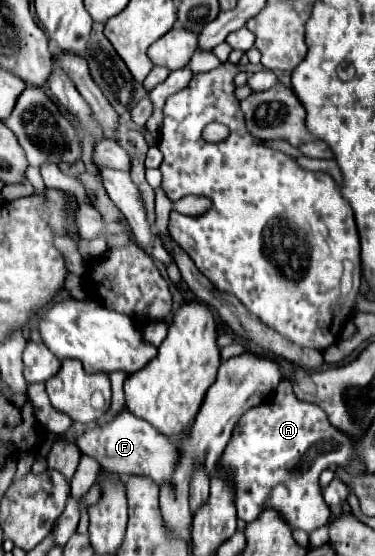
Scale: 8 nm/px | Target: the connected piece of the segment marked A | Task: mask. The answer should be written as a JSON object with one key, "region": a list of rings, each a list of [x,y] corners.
{"region":[[[282,379],[270,401],[240,417],[220,459],[220,467],[234,469],[236,473],[236,509],[240,519],[250,523],[266,507],[274,507],[294,529],[312,533],[330,517],[318,489],[318,475],[332,465],[346,466],[354,451],[352,439],[344,437],[318,405],[298,399],[292,381]]]}

